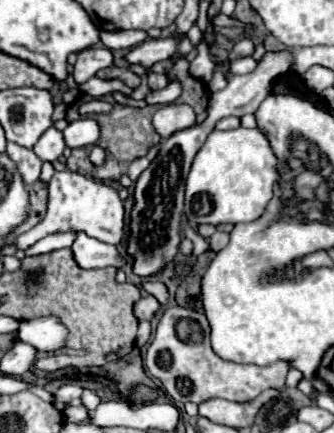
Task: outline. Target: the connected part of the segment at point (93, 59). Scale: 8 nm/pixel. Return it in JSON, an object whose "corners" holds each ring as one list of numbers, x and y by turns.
{"corners":[[83,49,77,53,77,63,75,63,75,71,73,77,77,81,77,85,85,83,87,79,91,79,99,69,107,69,113,67,113,53,109,49]]}

